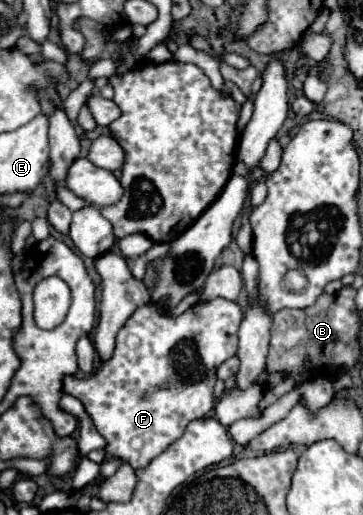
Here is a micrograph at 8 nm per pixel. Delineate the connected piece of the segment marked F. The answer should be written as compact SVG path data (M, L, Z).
M214 299L214 303L198 303L184 311L180 317L168 317L164 311L148 303L140 307L122 327L116 337L116 351L110 361L98 363L90 377L76 379L68 375L64 379L64 391L80 399L90 413L94 427L104 437L104 453L110 459L120 459L132 469L146 467L154 457L172 445L186 425L194 419L206 417L214 407L214 383L220 363L236 355L238 349L238 325L242 321L242 309L228 299Z

